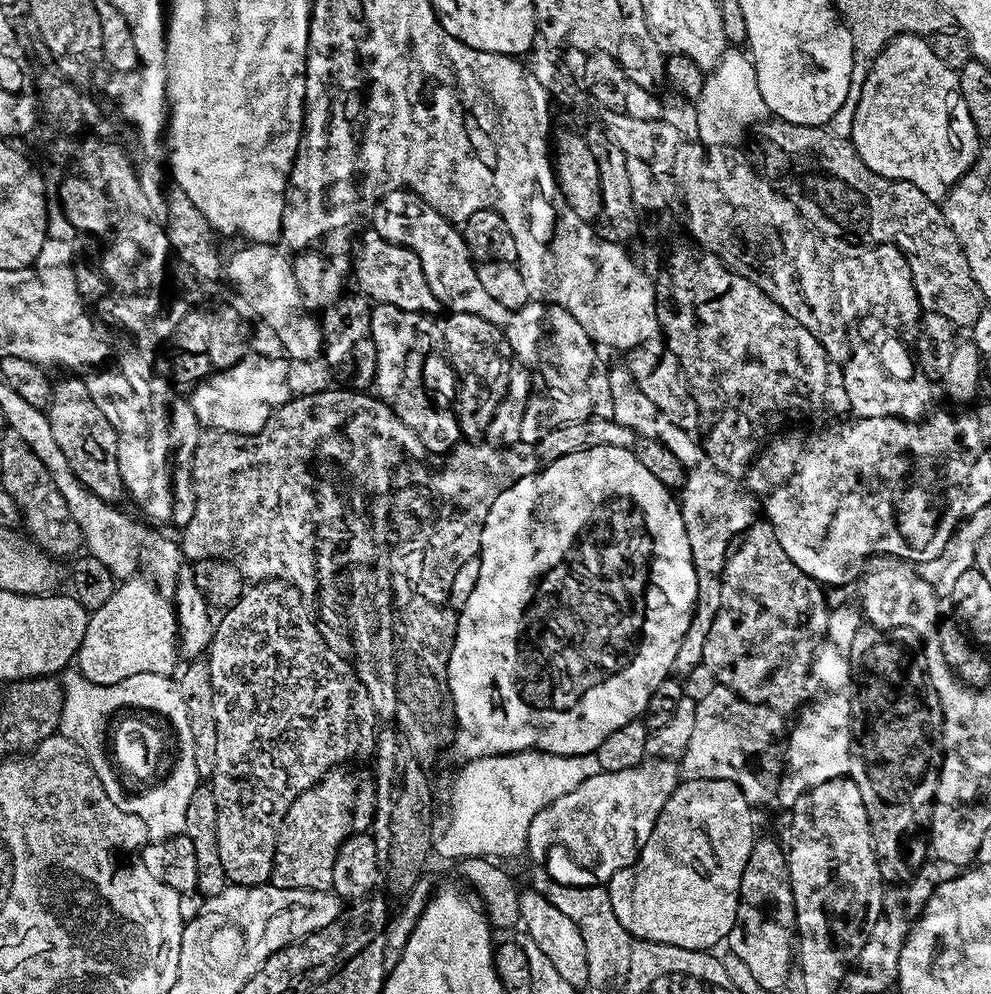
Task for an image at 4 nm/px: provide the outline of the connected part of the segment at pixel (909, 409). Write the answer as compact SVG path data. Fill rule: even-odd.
M876 340L858 349L848 361L843 361L842 367L848 406L857 417L897 416L900 420L919 421L933 407L933 381L914 363L909 345L907 348L900 340Z

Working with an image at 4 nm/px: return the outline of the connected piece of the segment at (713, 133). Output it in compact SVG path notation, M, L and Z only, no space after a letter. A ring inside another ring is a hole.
M725 51L718 66L711 69L702 86L702 94L694 102L698 114L699 143L707 146L722 144L736 146L741 142L744 131L769 115L766 102L762 102L762 90L758 90L758 78L751 59L743 51Z

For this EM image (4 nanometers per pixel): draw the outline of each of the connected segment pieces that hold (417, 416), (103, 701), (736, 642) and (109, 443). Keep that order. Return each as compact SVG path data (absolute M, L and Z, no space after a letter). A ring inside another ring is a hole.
M376 304L370 318L370 330L376 347L376 378L374 392L379 399L422 442L429 453L447 454L461 443L453 401L444 391L455 389L456 378L450 371L442 347L442 328L430 316L421 312L398 310L398 306Z
M139 672L122 682L113 684L95 684L83 678L75 679L63 681L64 705L60 715L59 735L70 738L78 746L82 746L90 766L94 766L94 774L98 774L98 779L101 780L102 786L110 798L110 802L114 802L114 806L118 806L118 810L126 810L140 818L148 831L149 841L184 835L186 806L190 803L190 794L194 794L201 779L198 774L198 766L194 766L194 737L190 735L190 721L186 718L186 705L182 702L179 683L172 676L146 674L145 672ZM124 702L128 702L128 704L136 702L136 704L146 704L150 708L164 710L164 714L174 720L174 724L178 726L178 732L182 736L182 756L176 766L176 772L172 774L170 782L166 782L160 790L154 788L150 794L150 800L144 798L144 802L132 802L132 800L128 802L128 800L120 798L118 784L116 784L114 776L110 774L110 768L104 764L106 758L102 758L102 748L100 748L102 716L106 716L106 712L110 712L112 708L116 708Z
M758 518L753 522L742 535L736 537L728 546L728 556L724 559L724 570L720 576L720 605L718 606L718 614L714 618L714 626L710 626L710 635L706 637L706 646L702 646L704 664L710 670L710 674L714 674L717 684L734 690L734 694L738 694L742 699L748 700L751 704L764 704L766 707L772 708L775 712L781 714L789 714L788 712L792 711L792 713L795 713L806 700L804 687L810 684L812 660L816 657L816 649L819 648L821 642L828 635L830 604L824 601L824 592L825 589L821 584L814 578L810 578L802 570L798 570L798 566L794 566L794 562L790 562L790 558L786 558L786 550L782 550L782 542L778 542L772 525L768 523L767 519Z
M57 379L46 411L50 430L54 430L54 438L58 442L58 450L66 454L66 462L70 462L70 470L74 470L82 486L98 494L98 498L109 502L120 502L120 499L125 499L124 483L116 457L118 434L114 426L110 426L106 414L102 414L102 410L94 406L87 383L83 379Z

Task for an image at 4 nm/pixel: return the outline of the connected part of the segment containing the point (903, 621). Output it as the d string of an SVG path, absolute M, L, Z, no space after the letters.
M884 562L877 572L871 570L863 573L859 581L860 600L858 607L863 619L871 627L888 632L891 628L905 628L920 639L924 646L924 663L932 666L938 660L938 619L936 620L936 603L938 597L930 585L904 562Z

